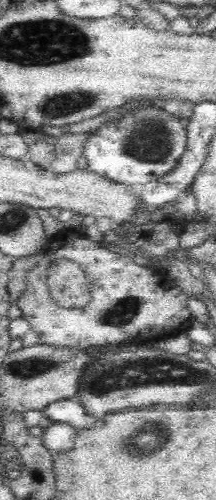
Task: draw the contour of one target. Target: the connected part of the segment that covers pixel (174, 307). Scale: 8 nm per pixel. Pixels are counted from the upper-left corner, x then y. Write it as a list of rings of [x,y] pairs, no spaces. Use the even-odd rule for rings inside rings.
[[[75,236],[70,238],[65,244],[61,244],[55,250],[49,248],[46,250],[46,256],[43,260],[39,260],[31,272],[27,274],[27,289],[18,299],[18,308],[22,312],[21,318],[27,319],[31,329],[39,334],[37,343],[48,344],[53,346],[69,346],[79,348],[96,347],[97,345],[106,345],[107,343],[125,343],[129,342],[129,336],[141,336],[145,334],[147,337],[155,335],[155,332],[165,332],[165,328],[175,326],[175,324],[185,324],[186,326],[194,320],[189,311],[188,298],[177,287],[171,288],[165,284],[165,280],[161,280],[161,276],[154,272],[151,266],[143,264],[139,266],[132,258],[121,256],[121,254],[111,252],[97,241],[87,238],[87,236]],[[56,259],[66,259],[75,262],[85,273],[87,283],[90,286],[91,301],[89,305],[81,309],[67,310],[57,306],[48,294],[48,286],[46,284],[50,263]]]

